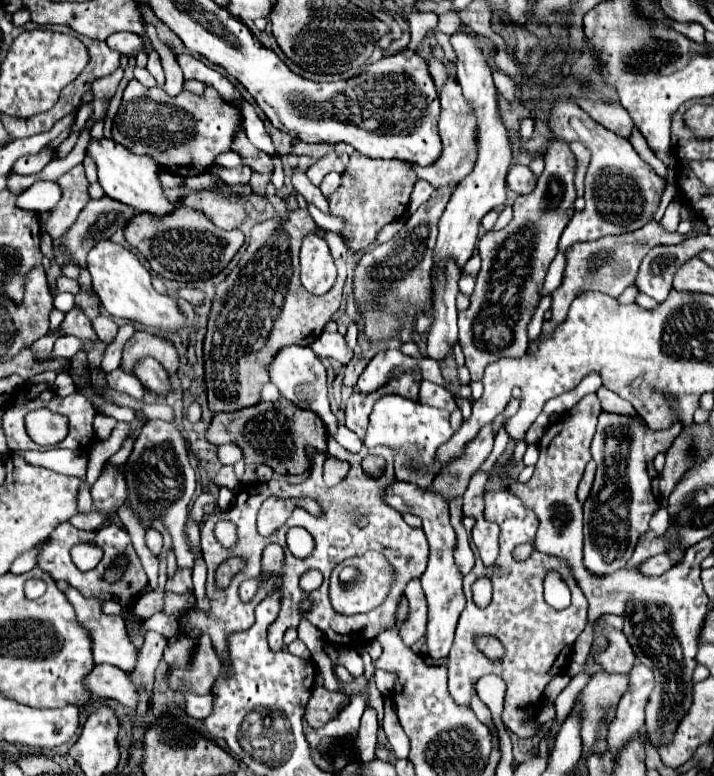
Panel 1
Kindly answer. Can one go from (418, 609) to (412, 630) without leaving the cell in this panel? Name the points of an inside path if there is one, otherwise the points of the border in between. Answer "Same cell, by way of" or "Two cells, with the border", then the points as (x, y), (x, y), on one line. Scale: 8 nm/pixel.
Same cell, by way of (414, 620)

